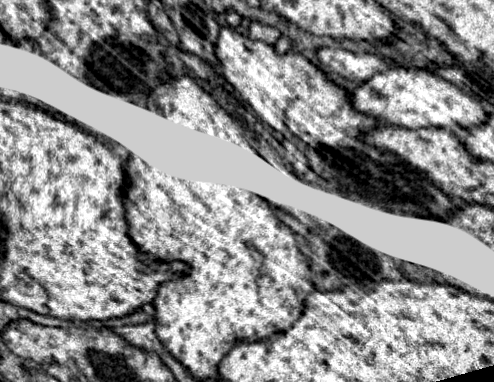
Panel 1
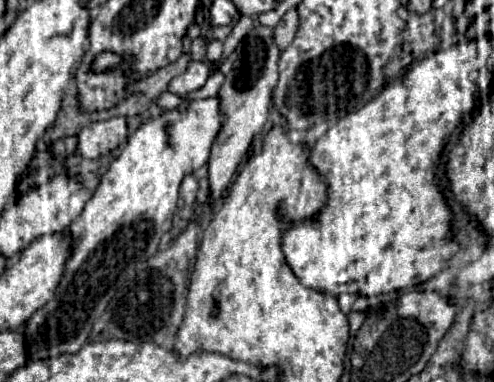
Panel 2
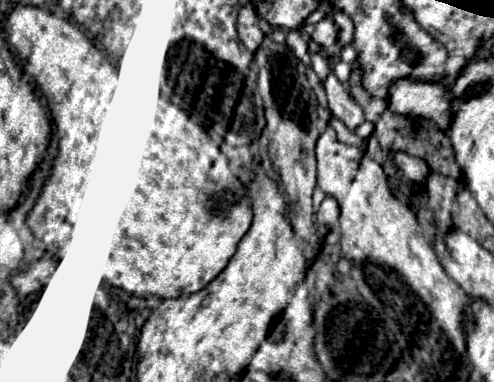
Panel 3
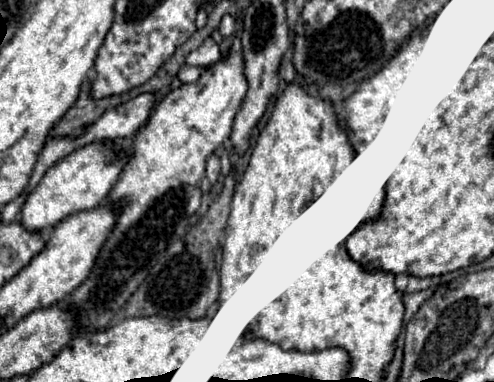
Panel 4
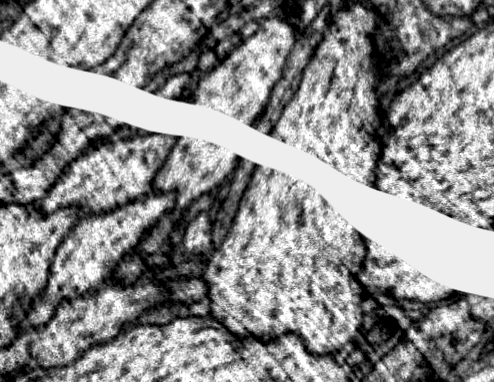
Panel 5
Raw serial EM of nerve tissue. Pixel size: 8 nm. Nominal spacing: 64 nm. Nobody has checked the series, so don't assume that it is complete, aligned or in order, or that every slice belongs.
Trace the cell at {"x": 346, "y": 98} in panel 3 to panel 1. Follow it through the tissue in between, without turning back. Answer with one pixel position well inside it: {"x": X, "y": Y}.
{"x": 259, "y": 32}

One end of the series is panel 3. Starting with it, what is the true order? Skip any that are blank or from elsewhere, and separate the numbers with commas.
3, 2, 4, 1, 5

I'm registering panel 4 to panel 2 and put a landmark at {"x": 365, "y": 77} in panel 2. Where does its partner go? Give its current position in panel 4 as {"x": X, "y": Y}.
{"x": 376, "y": 41}

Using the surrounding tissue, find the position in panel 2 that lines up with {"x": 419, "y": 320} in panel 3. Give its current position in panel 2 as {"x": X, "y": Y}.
{"x": 95, "y": 273}

